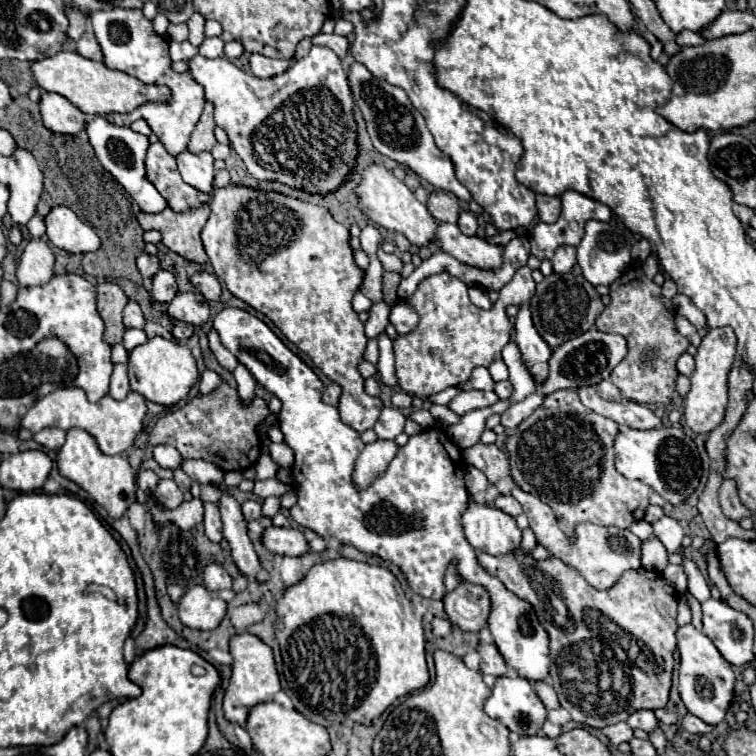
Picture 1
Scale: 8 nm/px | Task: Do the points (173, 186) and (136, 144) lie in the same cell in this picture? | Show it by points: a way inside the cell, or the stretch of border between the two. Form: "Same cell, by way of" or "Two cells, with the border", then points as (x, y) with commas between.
Two cells, with the border (150, 143), (144, 163), (147, 169), (147, 178), (161, 193), (161, 196), (167, 199), (168, 205)

